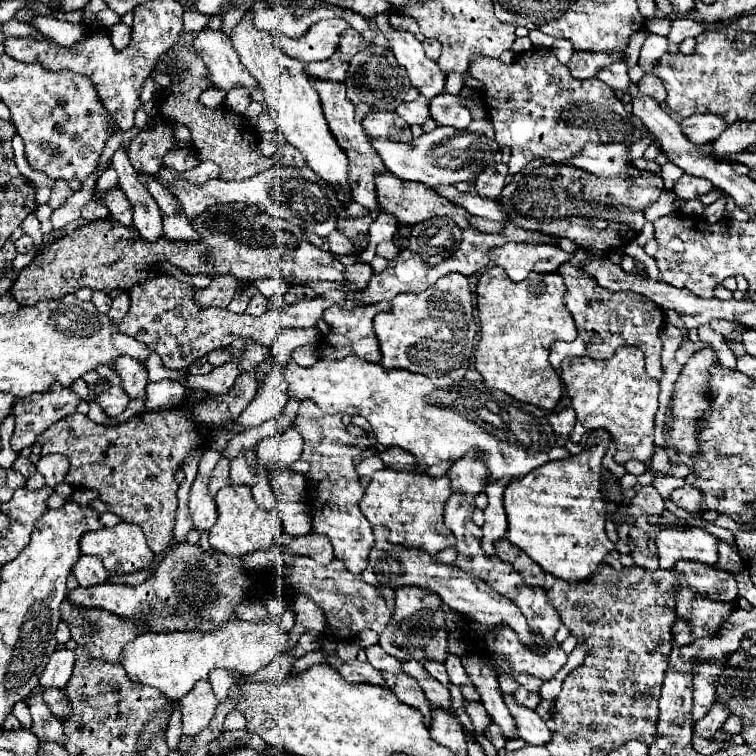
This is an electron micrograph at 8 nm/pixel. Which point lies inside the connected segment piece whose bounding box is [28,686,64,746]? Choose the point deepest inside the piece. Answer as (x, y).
(48, 729)

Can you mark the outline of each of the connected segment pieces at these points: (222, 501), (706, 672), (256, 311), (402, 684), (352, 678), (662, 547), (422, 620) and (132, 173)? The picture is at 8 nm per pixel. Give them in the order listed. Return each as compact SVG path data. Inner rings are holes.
M244 484L222 488L214 500L218 506L218 520L208 532L208 540L214 550L220 550L228 556L244 556L248 552L266 550L282 532L282 518L278 512L260 510L250 494L250 488Z
M726 660L706 662L694 668L694 704L692 704L692 720L702 720L704 714L714 704L714 682L722 670Z
M256 294L256 296L250 300L250 304L248 304L248 308L246 308L246 314L260 316L260 314L264 314L266 310L268 310L268 298L262 296L262 294Z
M384 674L386 678L386 686L396 694L396 698L400 702L406 702L408 706L420 710L424 714L424 722L430 726L432 722L432 710L430 710L430 702L428 698L422 694L422 688L420 684L416 682L416 678L410 678L406 674L400 674L400 676L394 676L394 674Z
M332 656L326 660L328 664L336 666L336 670L340 670L340 674L348 680L348 682L368 682L368 684L384 684L382 672L376 670L372 664L368 662L360 662L360 660L350 660L350 662L342 662L338 656Z
M690 526L686 530L664 528L656 536L656 548L662 568L672 568L678 560L696 560L706 566L714 566L718 560L716 536L704 528Z
M400 586L396 588L396 612L392 616L392 622L390 626L386 626L386 630L380 634L380 646L386 654L398 658L398 660L424 660L424 648L428 646L428 642L432 640L432 636L440 630L440 628L446 628L446 612L444 612L444 602L440 600L438 594L434 592L428 592L428 590L422 590L418 586Z
M120 148L112 156L112 168L118 172L118 186L126 192L132 212L134 212L134 226L142 234L142 238L148 238L154 242L162 236L162 212L154 198L148 194L148 190L138 182L138 172L128 164L126 152Z

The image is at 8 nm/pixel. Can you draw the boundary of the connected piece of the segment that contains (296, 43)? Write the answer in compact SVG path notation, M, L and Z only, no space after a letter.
M330 18L310 26L308 32L300 38L286 38L280 32L270 32L270 36L292 58L300 62L312 62L312 60L330 58L338 46L338 38L342 30L346 30L348 26L350 24L344 18Z

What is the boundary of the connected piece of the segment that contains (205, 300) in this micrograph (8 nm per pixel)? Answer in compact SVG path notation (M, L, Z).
M214 276L212 284L204 290L196 290L194 298L196 298L198 306L226 308L238 286L240 286L240 280L236 280L234 276Z

